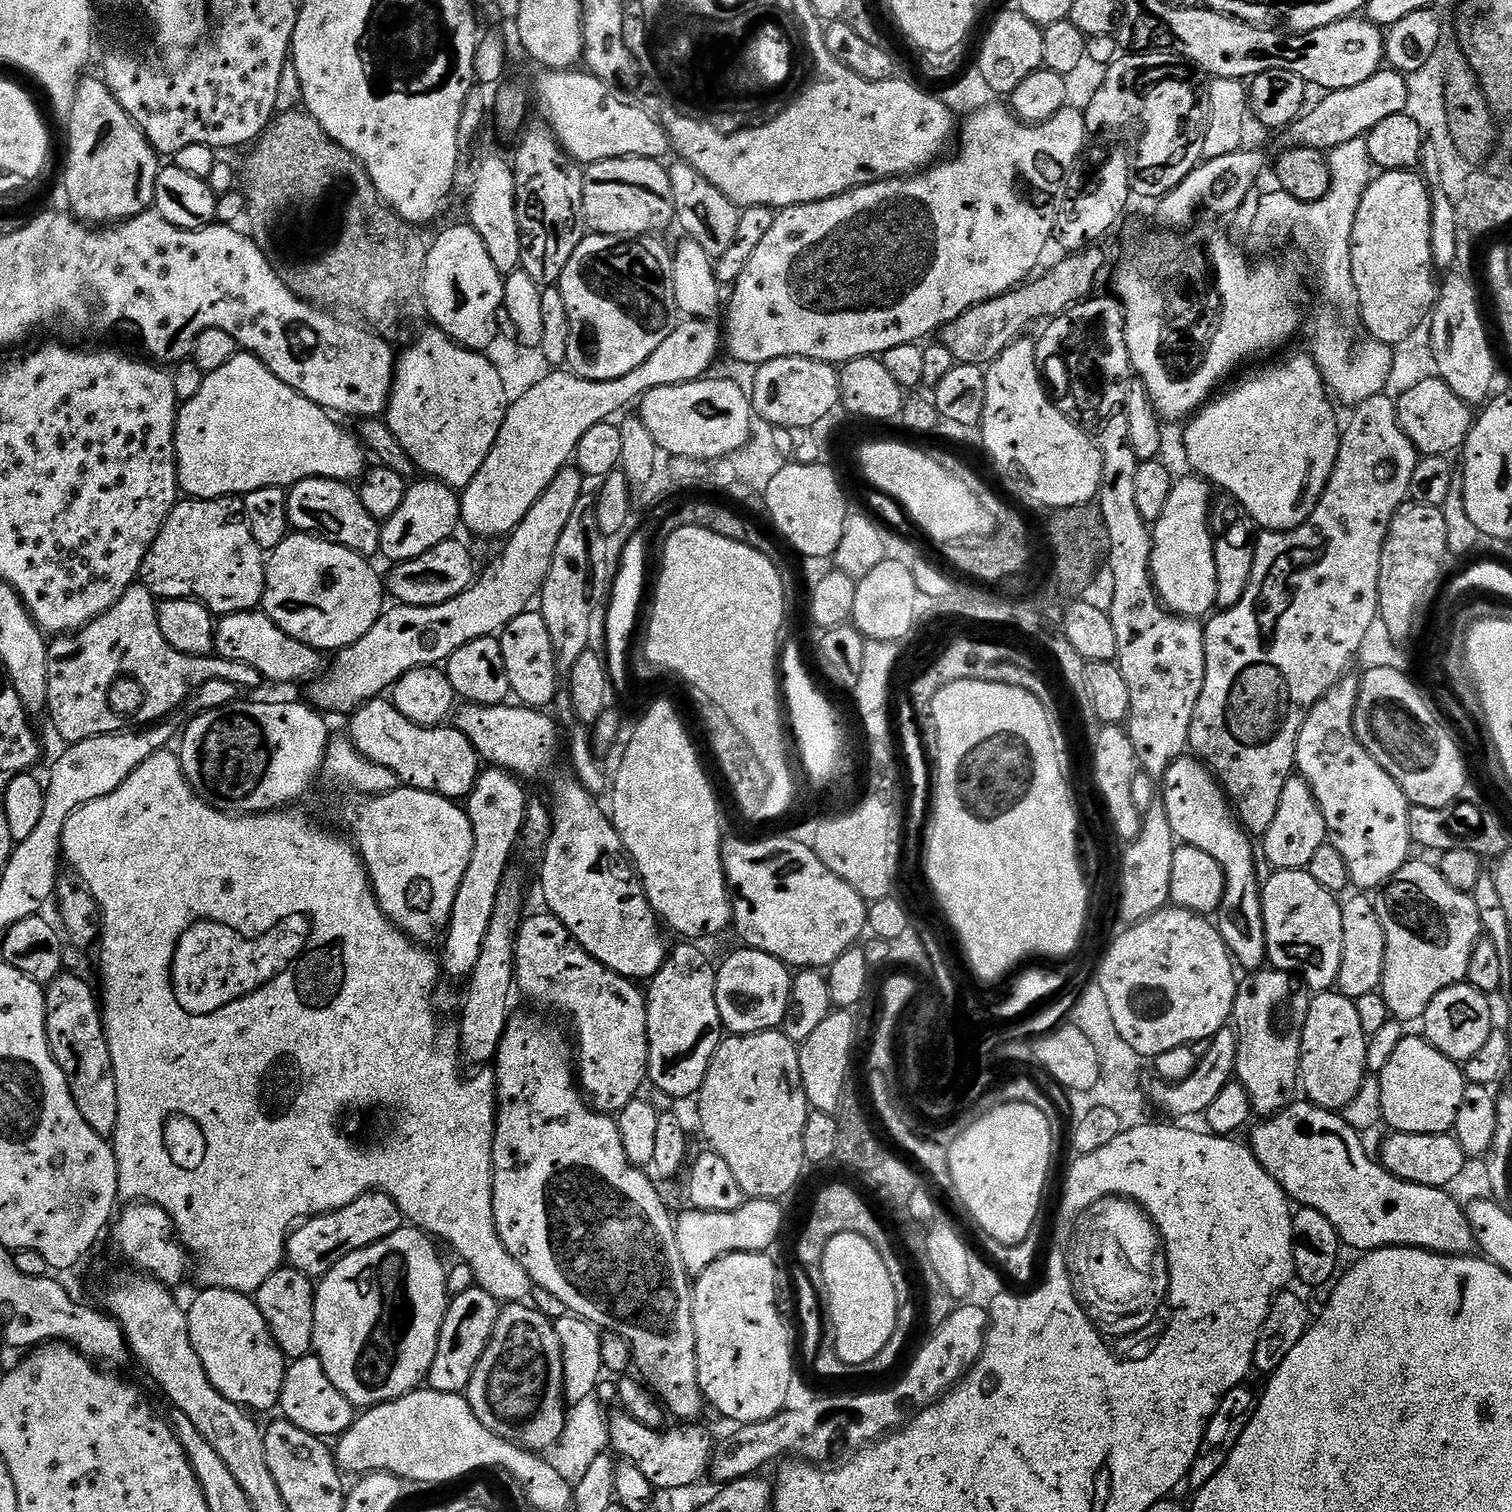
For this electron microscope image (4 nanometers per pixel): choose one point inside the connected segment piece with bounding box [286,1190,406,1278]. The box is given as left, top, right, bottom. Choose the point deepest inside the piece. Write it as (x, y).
(315, 1245)

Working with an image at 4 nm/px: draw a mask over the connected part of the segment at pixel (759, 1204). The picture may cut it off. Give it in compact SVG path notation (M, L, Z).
M745 1199L744 1205L738 1210L729 1212L707 1212L689 1207L688 1212L675 1217L676 1237L678 1238L678 1254L682 1254L682 1262L690 1274L699 1274L706 1270L718 1258L735 1252L764 1252L780 1236L784 1228L784 1212L781 1205L774 1200Z

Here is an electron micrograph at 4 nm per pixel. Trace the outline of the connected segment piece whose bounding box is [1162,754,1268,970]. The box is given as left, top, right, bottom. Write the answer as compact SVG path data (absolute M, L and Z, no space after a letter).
M1185 754L1171 764L1162 778L1162 803L1177 841L1198 850L1206 850L1206 854L1210 854L1210 858L1214 858L1214 862L1222 866L1224 902L1218 913L1218 927L1233 961L1241 969L1263 969L1268 959L1268 947L1260 901L1262 884L1259 879L1256 881L1256 856L1252 853L1251 844L1253 841L1237 820L1224 789L1206 764L1197 757Z

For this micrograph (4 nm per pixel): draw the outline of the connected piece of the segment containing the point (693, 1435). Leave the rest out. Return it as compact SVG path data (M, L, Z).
M627 1414L619 1415L609 1421L611 1447L622 1455L619 1457L632 1463L642 1474L646 1474L653 1489L672 1491L699 1483L707 1475L714 1439L712 1440L705 1425L702 1427L699 1424L686 1424L681 1427L683 1430L670 1430L664 1435L661 1429L652 1429Z

